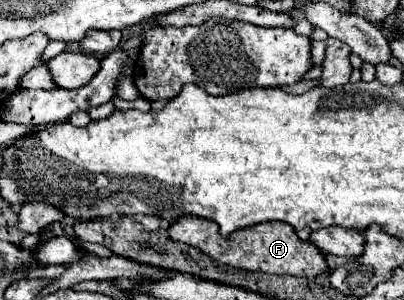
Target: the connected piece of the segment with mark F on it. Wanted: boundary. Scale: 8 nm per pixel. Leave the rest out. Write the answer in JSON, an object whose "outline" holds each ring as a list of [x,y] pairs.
{"outline":[[[185,214],[177,218],[169,226],[169,236],[177,242],[185,242],[189,246],[199,248],[207,256],[211,256],[217,262],[229,264],[233,268],[243,268],[251,272],[265,272],[265,274],[291,274],[291,276],[305,276],[305,278],[315,278],[327,270],[327,262],[313,246],[311,242],[301,242],[293,230],[293,226],[283,224],[283,222],[263,222],[255,224],[251,228],[243,228],[233,232],[231,236],[221,236],[219,228],[213,220],[199,218]]]}

